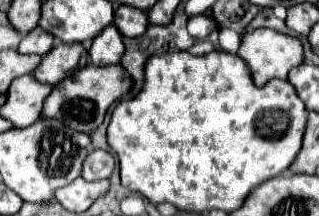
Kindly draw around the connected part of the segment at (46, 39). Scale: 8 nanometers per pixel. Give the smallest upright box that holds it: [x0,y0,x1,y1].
[18,26,54,56]

